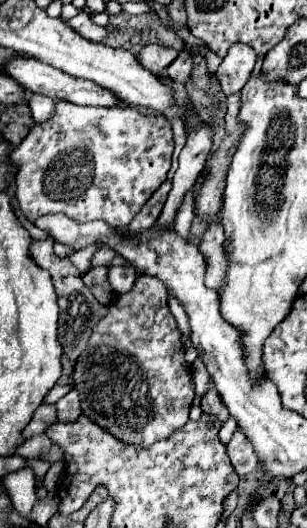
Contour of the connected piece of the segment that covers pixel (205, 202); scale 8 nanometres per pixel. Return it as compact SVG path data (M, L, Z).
M233 93L227 97L227 113L225 115L225 129L227 135L223 137L217 151L211 153L207 161L203 185L195 197L195 213L201 217L217 217L223 203L223 189L225 177L231 165L231 155L241 141L241 133L245 133L245 125L239 121L241 109L241 93Z

